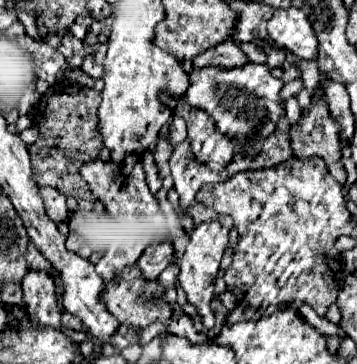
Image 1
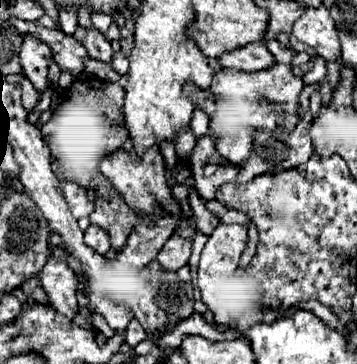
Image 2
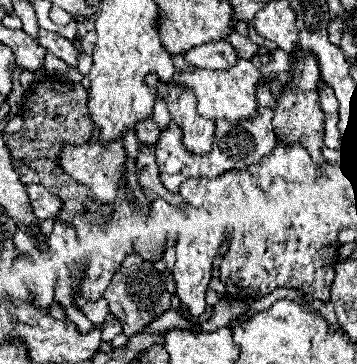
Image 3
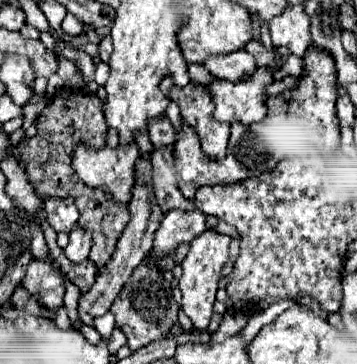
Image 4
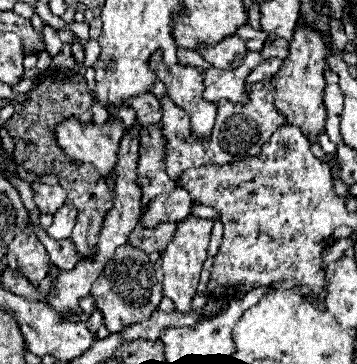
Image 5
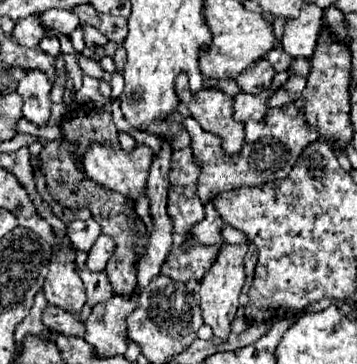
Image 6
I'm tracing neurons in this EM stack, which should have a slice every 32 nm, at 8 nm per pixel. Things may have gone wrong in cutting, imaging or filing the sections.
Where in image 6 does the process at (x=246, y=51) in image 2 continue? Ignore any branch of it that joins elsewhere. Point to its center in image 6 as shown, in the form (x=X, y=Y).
(x=259, y=80)

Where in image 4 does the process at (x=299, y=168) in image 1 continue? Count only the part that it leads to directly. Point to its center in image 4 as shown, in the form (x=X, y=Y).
(x=295, y=225)

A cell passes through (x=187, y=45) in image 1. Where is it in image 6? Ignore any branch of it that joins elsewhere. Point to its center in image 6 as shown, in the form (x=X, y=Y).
(x=241, y=37)

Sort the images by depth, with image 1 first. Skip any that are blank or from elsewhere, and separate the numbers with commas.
1, 2, 3, 4, 5, 6

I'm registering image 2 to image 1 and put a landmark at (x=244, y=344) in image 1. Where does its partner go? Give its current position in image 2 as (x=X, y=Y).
(x=259, y=343)

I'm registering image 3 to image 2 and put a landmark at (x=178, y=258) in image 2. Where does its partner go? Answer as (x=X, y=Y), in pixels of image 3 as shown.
(x=153, y=249)

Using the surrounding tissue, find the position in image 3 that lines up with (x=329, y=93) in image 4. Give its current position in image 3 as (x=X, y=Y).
(x=314, y=87)

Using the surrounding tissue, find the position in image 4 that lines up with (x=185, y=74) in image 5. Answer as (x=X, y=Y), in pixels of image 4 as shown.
(x=197, y=92)

